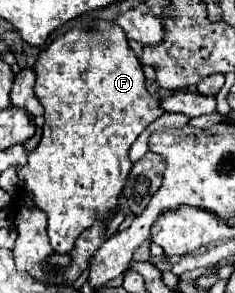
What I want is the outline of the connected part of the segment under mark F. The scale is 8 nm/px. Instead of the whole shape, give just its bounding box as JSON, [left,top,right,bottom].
[18,19,164,253]

